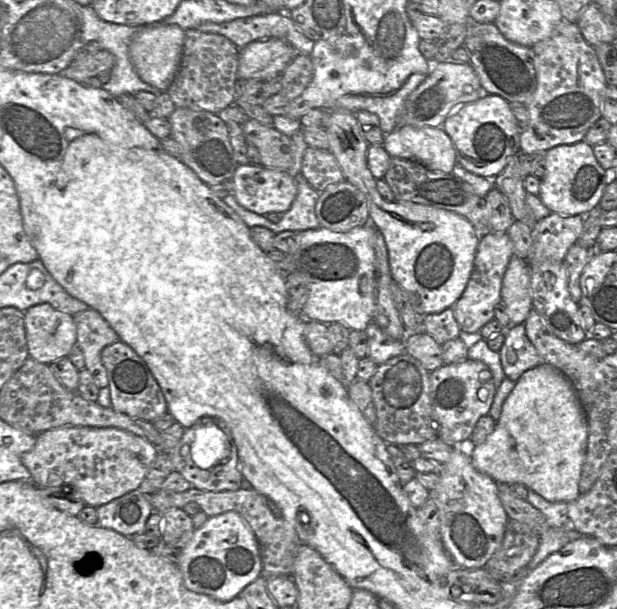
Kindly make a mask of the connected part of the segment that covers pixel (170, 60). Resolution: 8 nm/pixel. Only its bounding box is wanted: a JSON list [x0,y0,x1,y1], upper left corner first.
[129,22,186,92]

